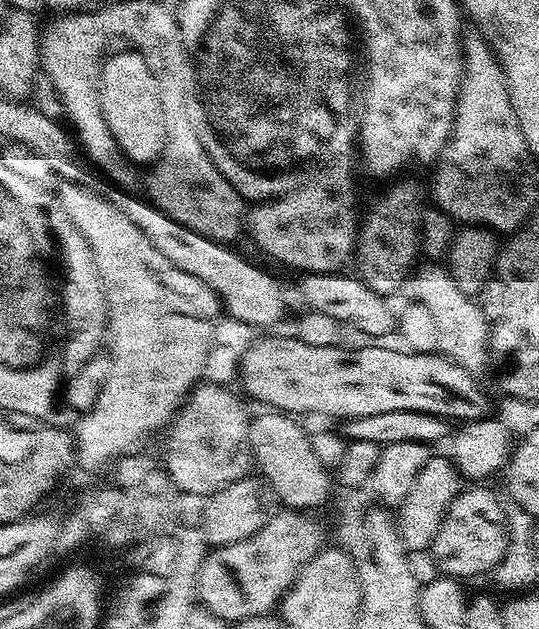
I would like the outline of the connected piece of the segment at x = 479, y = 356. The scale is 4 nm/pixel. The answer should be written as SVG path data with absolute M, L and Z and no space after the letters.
M425 264L408 279L408 289L413 289L412 301L423 304L435 323L435 332L439 335L437 350L459 364L468 374L481 376L489 366L491 351L489 348L489 321L481 311L480 301L465 294L459 284L450 276L448 269L441 264Z

